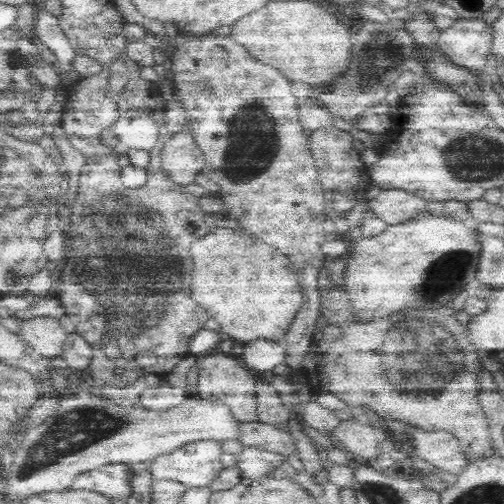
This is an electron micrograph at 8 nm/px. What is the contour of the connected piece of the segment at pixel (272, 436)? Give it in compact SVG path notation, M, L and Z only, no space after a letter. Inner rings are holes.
M263 422L238 423L235 439L242 446L253 446L271 453L278 453L288 457L294 454L294 445L287 431L280 430L274 425Z

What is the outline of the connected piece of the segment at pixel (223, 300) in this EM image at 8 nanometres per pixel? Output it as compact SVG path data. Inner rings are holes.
M226 226L216 227L202 238L194 240L191 254L194 258L192 296L196 304L204 308L206 314L212 316L230 338L245 343L256 340L280 342L300 308L300 286L296 282L296 272L284 254L266 246L262 240L251 236L250 233L232 230Z

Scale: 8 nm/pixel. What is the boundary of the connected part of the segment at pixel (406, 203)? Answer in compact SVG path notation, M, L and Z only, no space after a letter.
M382 190L376 198L367 201L368 210L384 219L388 226L404 222L404 219L418 218L420 214L428 214L426 202L402 190Z

